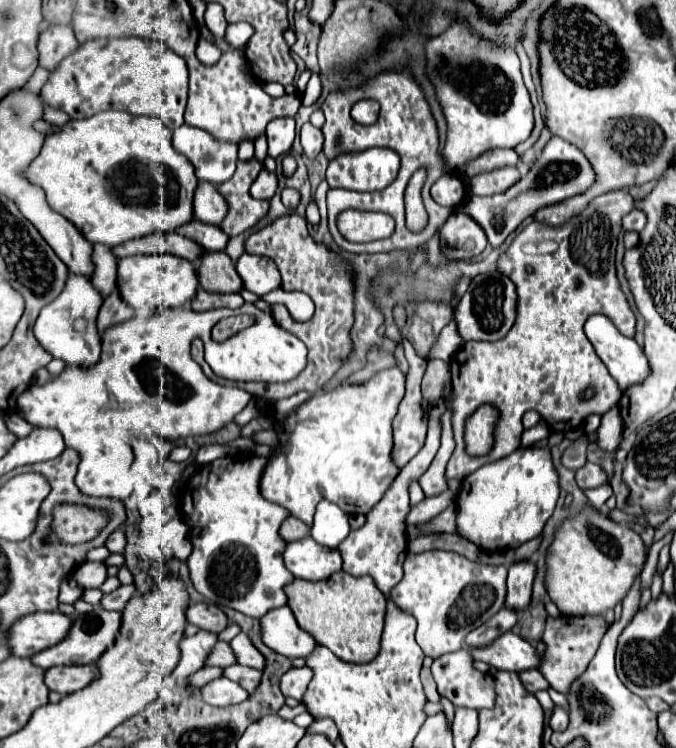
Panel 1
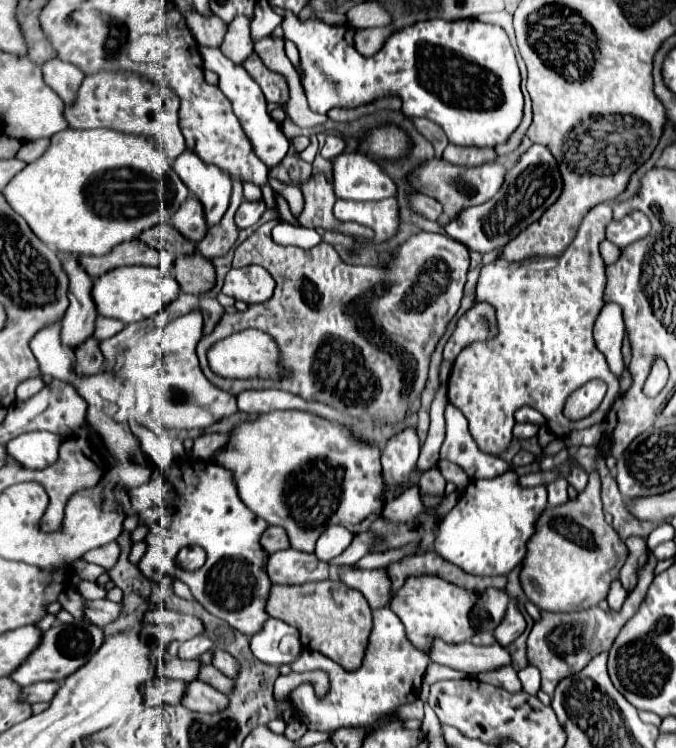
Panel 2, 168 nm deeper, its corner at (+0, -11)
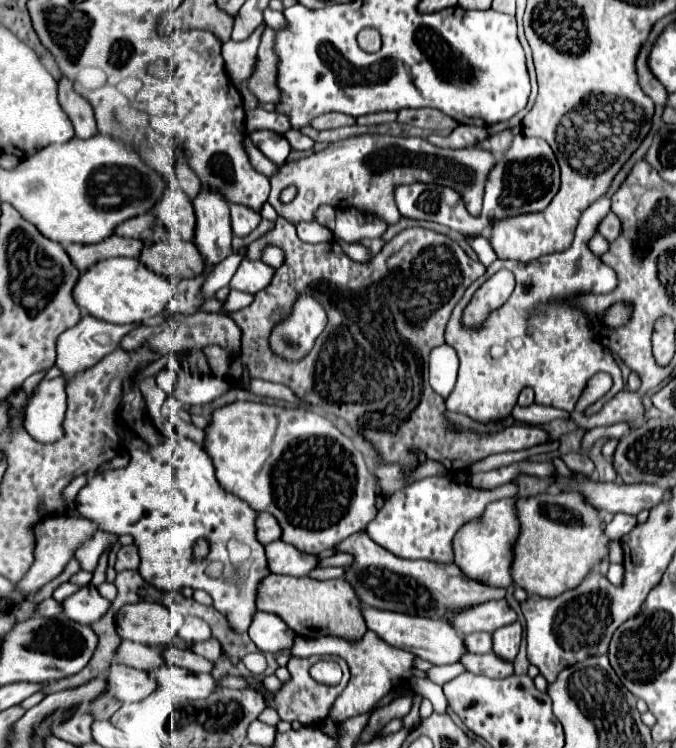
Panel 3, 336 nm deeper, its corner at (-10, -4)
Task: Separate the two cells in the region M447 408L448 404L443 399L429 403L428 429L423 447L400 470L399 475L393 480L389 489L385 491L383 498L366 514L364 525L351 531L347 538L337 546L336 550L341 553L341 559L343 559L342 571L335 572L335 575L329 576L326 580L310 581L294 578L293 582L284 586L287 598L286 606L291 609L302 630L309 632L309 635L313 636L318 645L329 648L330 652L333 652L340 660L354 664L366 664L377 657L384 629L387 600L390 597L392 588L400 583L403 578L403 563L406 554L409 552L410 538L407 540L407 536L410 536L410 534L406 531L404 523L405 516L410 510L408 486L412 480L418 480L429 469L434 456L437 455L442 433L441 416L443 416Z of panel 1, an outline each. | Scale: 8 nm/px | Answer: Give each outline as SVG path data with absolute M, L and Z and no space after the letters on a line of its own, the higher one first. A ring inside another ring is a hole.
M443 399L429 403L428 429L423 447L400 470L399 475L393 480L389 489L385 491L383 498L366 514L364 525L351 531L347 538L342 540L336 548L341 553L341 559L343 559L342 571L353 576L369 576L370 579L373 579L375 586L388 598L392 588L400 583L403 578L403 563L406 554L409 552L410 538L407 540L407 536L410 536L410 534L406 531L404 523L405 516L410 510L408 486L412 480L418 480L429 469L434 456L437 455L442 433L441 416L447 408L448 404Z
M339 571L326 580L294 578L293 582L284 586L284 592L287 598L286 606L291 609L302 630L309 632L318 645L329 648L340 660L354 664L366 664L377 657L389 598L375 586L369 576L353 576L345 571Z

